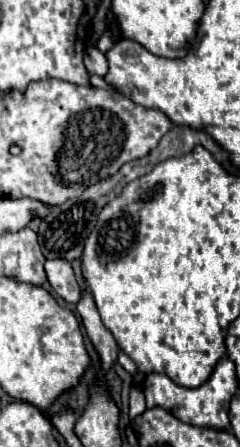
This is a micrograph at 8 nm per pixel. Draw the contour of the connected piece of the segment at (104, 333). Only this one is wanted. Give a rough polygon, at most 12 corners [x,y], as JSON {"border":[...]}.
{"border":[[92,293],[78,301],[78,313],[94,343],[102,369],[118,357],[118,343],[104,327]]}

